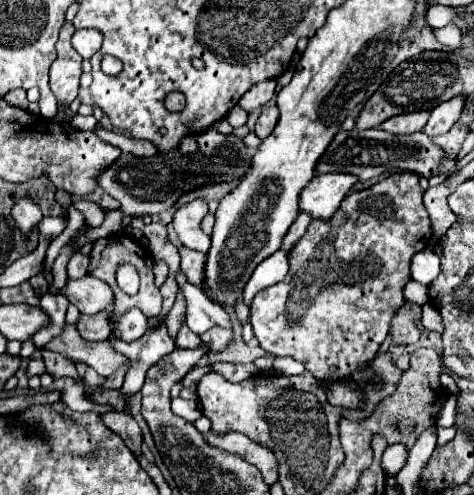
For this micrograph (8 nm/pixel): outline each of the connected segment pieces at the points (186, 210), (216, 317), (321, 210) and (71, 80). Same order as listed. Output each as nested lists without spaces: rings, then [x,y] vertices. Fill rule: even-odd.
[[[193,199],[187,205],[179,207],[173,215],[173,229],[179,235],[181,243],[201,253],[207,253],[211,245],[211,237],[201,229],[201,219],[205,217],[207,211],[209,209],[205,199]]]
[[[177,273],[177,283],[181,285],[183,295],[187,299],[187,325],[193,333],[203,335],[205,331],[209,331],[215,325],[231,329],[229,315],[223,309],[219,309],[217,305],[209,303],[209,299],[205,297],[205,293],[201,293],[199,287],[189,285],[183,277],[183,273]]]
[[[325,173],[313,177],[301,191],[301,211],[311,213],[311,219],[329,219],[357,181],[359,179],[351,173]]]
[[[67,21],[59,33],[57,41],[57,59],[49,69],[49,85],[59,105],[71,105],[79,93],[79,77],[81,77],[81,57],[71,45],[71,37],[75,27]]]

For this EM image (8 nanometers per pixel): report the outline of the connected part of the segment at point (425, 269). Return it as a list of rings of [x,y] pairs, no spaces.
[[[433,249],[419,251],[411,261],[411,277],[423,285],[429,285],[439,275],[439,257]]]

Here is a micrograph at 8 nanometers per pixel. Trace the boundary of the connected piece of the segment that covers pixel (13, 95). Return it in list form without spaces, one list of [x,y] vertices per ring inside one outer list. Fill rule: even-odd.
[[[23,89],[11,91],[9,95],[5,95],[5,101],[7,101],[9,105],[21,107],[21,109],[27,109],[27,105],[29,105],[29,101],[27,101],[27,91],[23,91]]]

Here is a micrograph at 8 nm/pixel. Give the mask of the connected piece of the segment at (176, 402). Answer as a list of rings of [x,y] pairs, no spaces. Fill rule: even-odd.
[[[180,397],[171,400],[171,409],[174,414],[190,423],[194,423],[202,416],[202,411],[197,400],[186,401]]]

